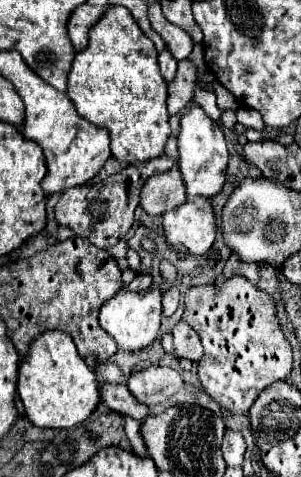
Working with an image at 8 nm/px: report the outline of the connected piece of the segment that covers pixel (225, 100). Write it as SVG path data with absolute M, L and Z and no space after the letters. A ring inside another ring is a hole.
M214 88L214 94L216 94L216 102L218 102L220 110L238 110L240 108L240 104L232 98L232 94L226 88Z

